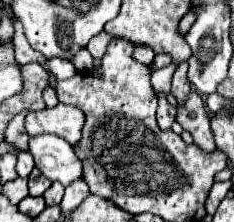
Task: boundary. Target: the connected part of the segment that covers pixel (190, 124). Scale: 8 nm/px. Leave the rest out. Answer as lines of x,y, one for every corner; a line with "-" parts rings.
192,90
190,98
186,100
186,106
178,106
178,114
176,114
176,122
192,134
194,144
202,150
202,152
214,152
214,136
210,130
210,114
204,106
202,96

